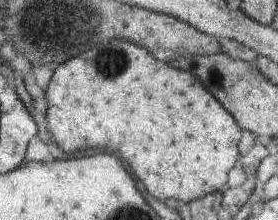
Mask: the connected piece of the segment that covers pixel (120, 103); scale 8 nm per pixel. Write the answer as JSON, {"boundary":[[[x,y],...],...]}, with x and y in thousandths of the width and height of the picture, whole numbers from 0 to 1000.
{"boundary":[[[460,182],[342,200],[306,245],[234,282],[198,318],[162,432],[176,459],[176,591],[227,691],[255,700],[313,673],[435,691],[478,755],[493,809],[576,909],[683,923],[806,868],[820,855],[827,782],[871,714],[863,645],[878,591],[809,477],[773,455],[701,345],[680,355],[680,327],[565,273],[536,223]]]}

